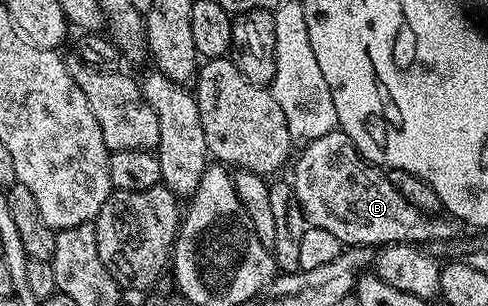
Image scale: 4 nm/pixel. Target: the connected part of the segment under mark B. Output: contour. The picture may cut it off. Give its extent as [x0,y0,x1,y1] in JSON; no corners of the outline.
[292,128,459,247]

